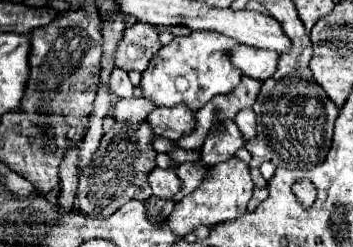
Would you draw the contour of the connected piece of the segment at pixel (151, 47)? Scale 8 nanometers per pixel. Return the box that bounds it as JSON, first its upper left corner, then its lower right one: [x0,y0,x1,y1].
[114,22,162,72]

